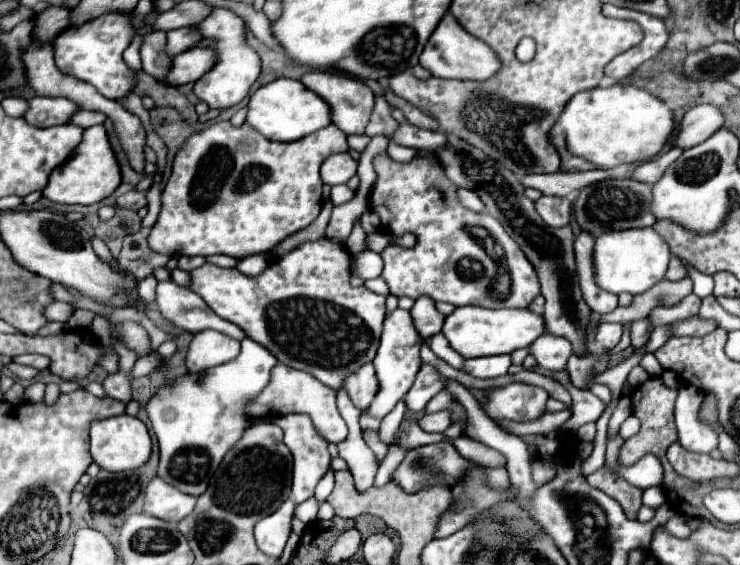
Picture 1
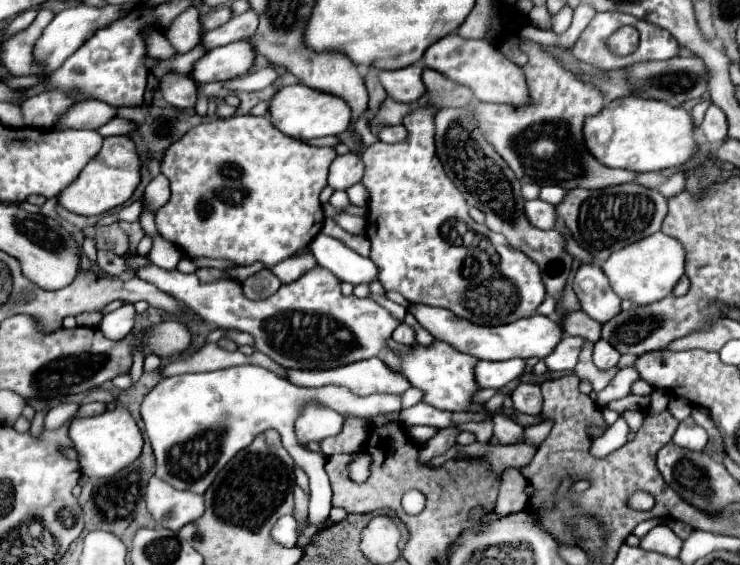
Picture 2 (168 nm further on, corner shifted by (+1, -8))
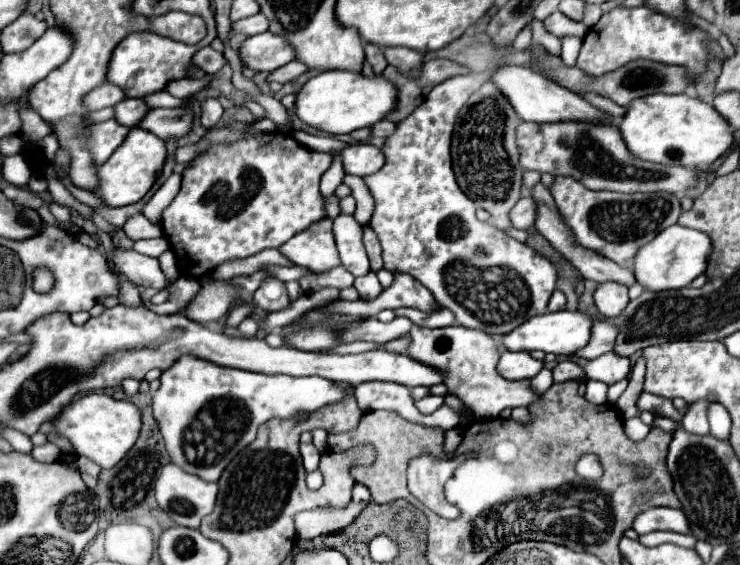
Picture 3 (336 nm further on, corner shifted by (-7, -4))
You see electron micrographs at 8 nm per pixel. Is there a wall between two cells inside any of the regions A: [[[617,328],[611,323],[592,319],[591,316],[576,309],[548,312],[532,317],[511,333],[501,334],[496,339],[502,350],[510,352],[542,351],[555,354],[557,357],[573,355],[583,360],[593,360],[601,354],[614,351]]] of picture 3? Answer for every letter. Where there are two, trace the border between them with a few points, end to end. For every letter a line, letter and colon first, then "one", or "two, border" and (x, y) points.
A: two, border (593, 319), (590, 327), (590, 337), (586, 344), (572, 354)

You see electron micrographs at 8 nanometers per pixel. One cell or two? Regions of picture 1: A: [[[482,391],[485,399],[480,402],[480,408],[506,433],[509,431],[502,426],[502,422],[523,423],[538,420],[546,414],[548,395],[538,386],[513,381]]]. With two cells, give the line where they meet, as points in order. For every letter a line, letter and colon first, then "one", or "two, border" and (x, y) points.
A: one

